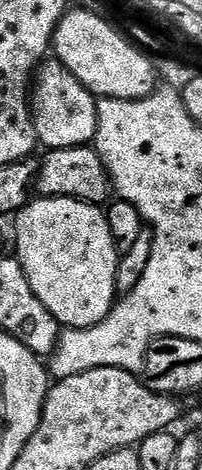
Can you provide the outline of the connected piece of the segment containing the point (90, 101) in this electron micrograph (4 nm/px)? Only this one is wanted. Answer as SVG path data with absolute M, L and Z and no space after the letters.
M56 58L38 65L32 80L32 115L38 143L43 149L90 144L98 129L98 100Z

